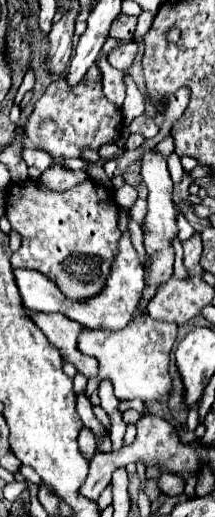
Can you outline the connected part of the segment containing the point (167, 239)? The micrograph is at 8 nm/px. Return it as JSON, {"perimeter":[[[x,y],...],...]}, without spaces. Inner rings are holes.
{"perimeter":[[[147,150],[141,158],[141,180],[147,184],[149,188],[149,198],[147,198],[147,216],[141,222],[141,230],[143,230],[143,246],[145,246],[145,268],[149,270],[147,276],[147,284],[145,290],[141,294],[141,302],[139,302],[139,310],[145,310],[149,300],[155,296],[155,292],[159,290],[161,284],[165,284],[171,276],[173,276],[173,240],[177,238],[177,210],[171,202],[171,192],[173,192],[173,182],[167,170],[167,160],[161,154],[155,154],[155,150]]]}

